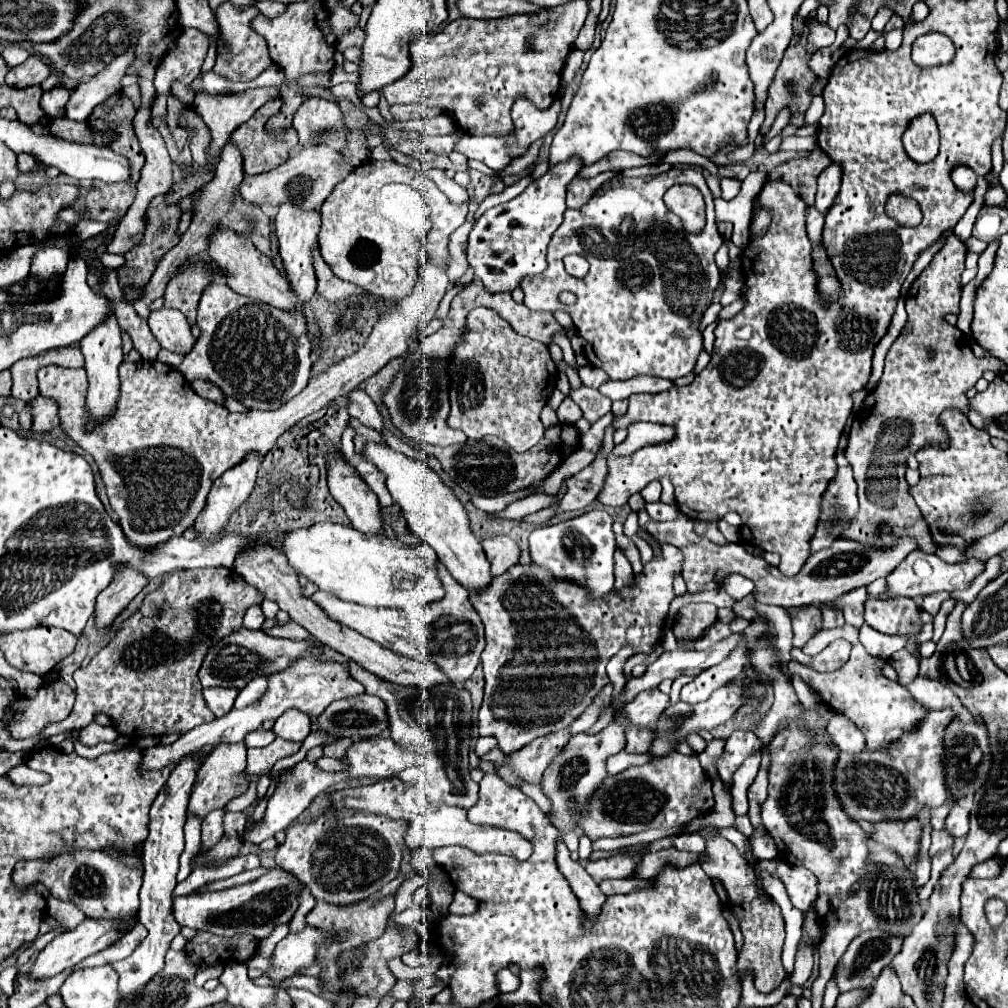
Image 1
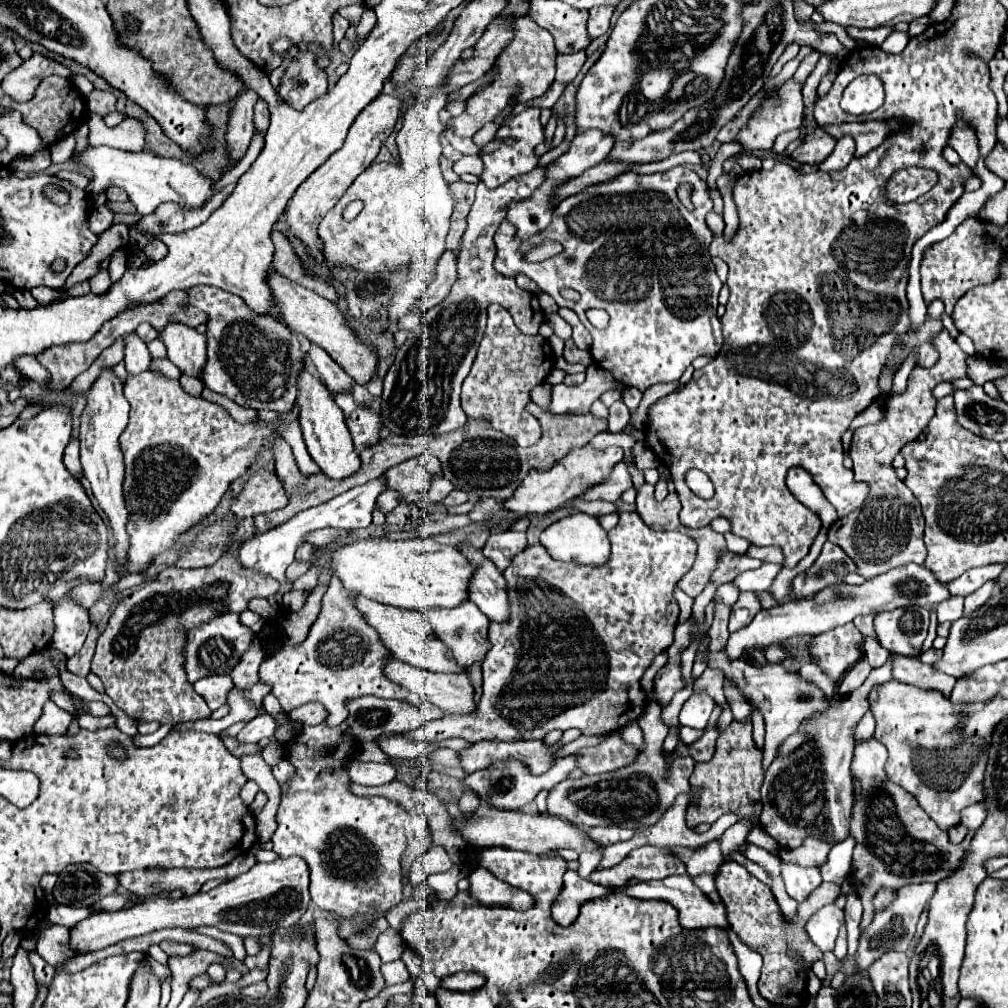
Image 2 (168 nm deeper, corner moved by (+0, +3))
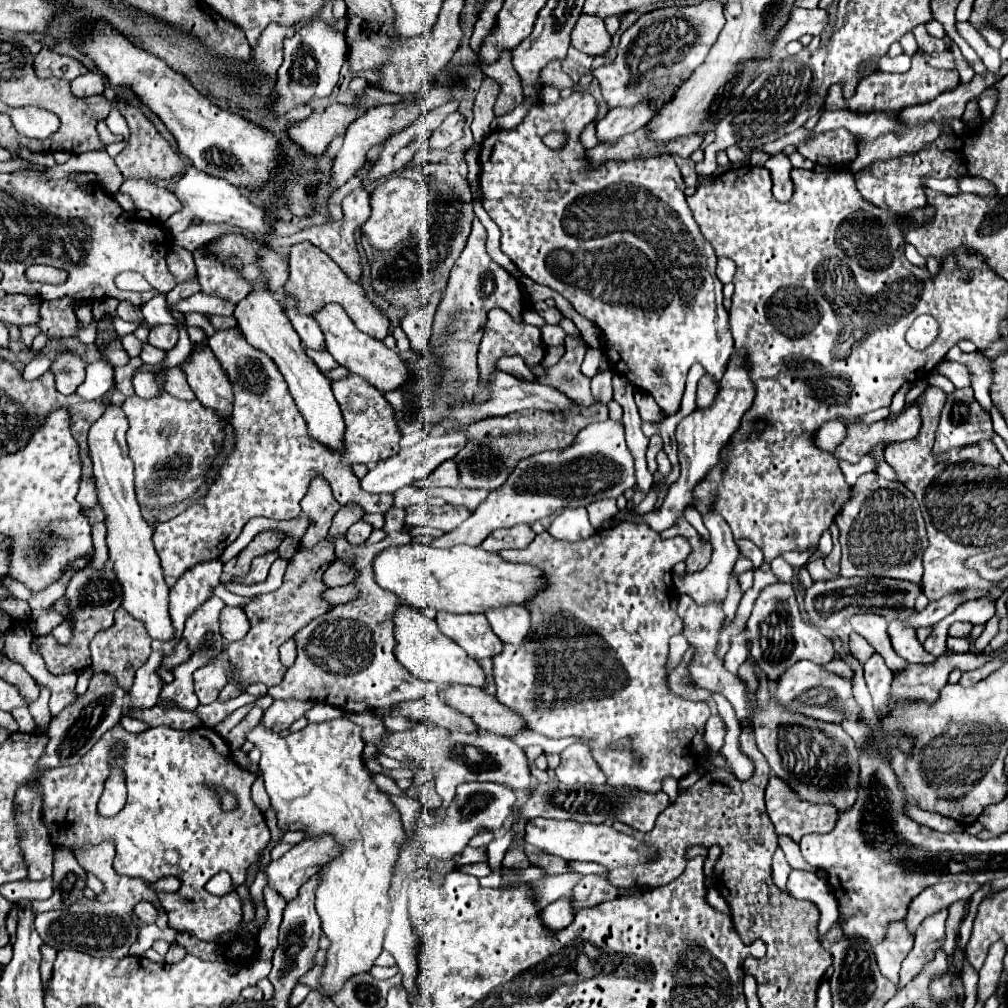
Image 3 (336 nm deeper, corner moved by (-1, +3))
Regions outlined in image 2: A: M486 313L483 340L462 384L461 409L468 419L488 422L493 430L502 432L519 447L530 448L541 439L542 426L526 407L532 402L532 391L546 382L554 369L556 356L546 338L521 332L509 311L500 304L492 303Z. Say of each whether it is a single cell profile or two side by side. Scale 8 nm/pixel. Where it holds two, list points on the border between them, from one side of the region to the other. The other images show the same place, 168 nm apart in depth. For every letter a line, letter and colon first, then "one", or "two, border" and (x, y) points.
A: one

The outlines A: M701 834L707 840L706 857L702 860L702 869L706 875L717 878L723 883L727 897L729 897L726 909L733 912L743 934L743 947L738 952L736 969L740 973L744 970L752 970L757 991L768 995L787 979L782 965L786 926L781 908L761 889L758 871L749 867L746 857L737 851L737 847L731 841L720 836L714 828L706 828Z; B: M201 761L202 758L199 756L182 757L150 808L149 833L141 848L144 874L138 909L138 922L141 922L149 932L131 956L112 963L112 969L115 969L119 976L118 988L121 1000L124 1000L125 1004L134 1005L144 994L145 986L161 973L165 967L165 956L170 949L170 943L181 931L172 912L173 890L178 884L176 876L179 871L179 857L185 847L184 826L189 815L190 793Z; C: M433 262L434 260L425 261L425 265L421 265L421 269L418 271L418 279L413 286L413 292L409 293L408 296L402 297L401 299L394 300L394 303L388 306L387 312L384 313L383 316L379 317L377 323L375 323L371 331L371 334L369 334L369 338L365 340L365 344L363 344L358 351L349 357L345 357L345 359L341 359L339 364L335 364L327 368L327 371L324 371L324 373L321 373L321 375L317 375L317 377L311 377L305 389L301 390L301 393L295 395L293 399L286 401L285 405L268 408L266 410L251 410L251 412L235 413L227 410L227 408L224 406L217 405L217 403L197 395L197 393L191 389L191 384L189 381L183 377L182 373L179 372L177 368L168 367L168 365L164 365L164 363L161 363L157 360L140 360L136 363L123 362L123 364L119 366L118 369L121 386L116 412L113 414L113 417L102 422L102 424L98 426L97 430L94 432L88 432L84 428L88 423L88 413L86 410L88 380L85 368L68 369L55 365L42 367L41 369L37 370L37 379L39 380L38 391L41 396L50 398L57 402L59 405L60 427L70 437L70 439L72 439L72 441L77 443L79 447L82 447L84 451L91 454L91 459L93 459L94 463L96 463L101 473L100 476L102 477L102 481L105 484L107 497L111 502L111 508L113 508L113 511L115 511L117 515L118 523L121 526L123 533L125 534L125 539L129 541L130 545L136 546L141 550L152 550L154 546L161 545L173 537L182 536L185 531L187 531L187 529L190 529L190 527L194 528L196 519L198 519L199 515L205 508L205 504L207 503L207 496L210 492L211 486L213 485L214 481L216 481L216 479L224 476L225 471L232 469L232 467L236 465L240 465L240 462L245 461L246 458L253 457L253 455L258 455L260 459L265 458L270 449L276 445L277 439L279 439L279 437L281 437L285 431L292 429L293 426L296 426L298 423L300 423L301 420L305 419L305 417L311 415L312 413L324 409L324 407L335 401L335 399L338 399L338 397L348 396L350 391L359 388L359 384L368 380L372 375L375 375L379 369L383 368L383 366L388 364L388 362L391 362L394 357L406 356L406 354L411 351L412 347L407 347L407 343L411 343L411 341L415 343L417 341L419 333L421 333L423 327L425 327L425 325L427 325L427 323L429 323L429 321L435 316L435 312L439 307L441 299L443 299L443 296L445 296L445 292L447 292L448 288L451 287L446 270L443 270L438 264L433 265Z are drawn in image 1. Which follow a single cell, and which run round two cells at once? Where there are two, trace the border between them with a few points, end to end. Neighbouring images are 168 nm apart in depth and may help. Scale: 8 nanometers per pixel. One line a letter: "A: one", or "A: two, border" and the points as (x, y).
A: one
B: one
C: one

